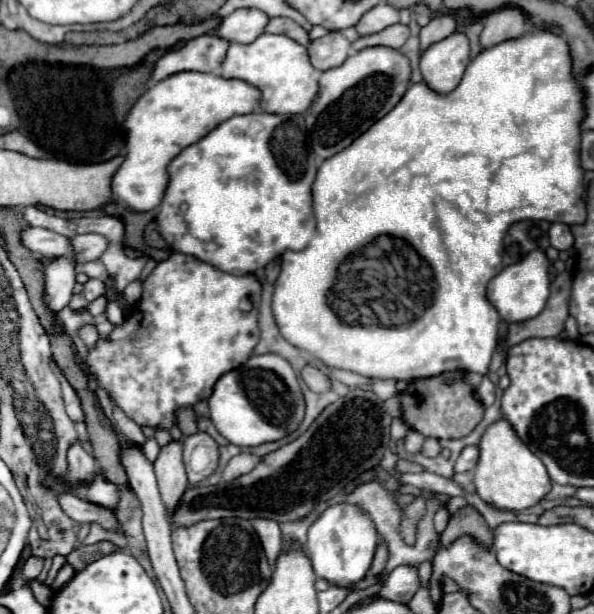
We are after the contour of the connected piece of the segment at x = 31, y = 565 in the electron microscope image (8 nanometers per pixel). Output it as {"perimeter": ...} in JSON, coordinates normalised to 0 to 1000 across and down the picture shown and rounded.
{"perimeter":[[[51,907],[51,910],[44,914],[44,920],[37,923],[37,936],[40,936],[44,943],[61,943],[61,940],[67,936],[71,923],[74,923],[74,910],[67,910],[67,907]]]}

